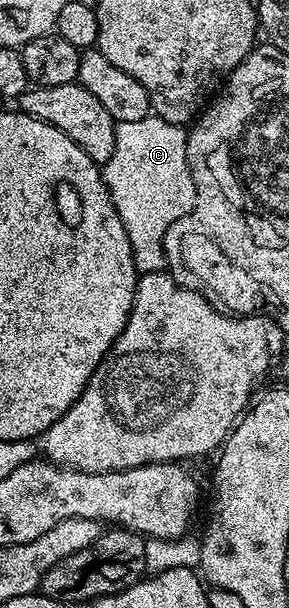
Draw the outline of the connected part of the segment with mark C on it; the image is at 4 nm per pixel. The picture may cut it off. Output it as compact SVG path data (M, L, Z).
M150 115L135 123L117 122L115 152L103 166L115 211L127 227L138 274L159 273L166 268L163 239L167 229L195 207L197 192L187 159L187 133L175 123Z

